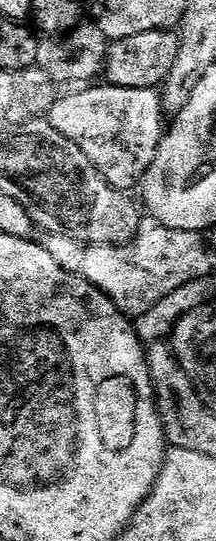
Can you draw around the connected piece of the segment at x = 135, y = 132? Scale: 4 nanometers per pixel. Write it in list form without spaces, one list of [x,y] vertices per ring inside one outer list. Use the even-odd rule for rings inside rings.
[[[90,85],[86,88],[87,91],[74,91],[71,95],[59,94],[50,110],[48,112],[48,118],[52,126],[56,129],[60,129],[60,133],[64,133],[64,137],[68,137],[68,141],[76,141],[76,145],[80,145],[80,149],[84,149],[84,157],[88,157],[88,161],[92,161],[92,165],[96,165],[96,169],[111,183],[112,186],[119,189],[130,189],[130,186],[137,184],[141,180],[142,175],[146,172],[146,169],[150,162],[154,160],[154,153],[158,148],[159,141],[162,140],[164,134],[164,112],[162,110],[162,96],[153,87],[115,87],[113,85],[105,85],[106,87],[92,87],[96,85]]]

